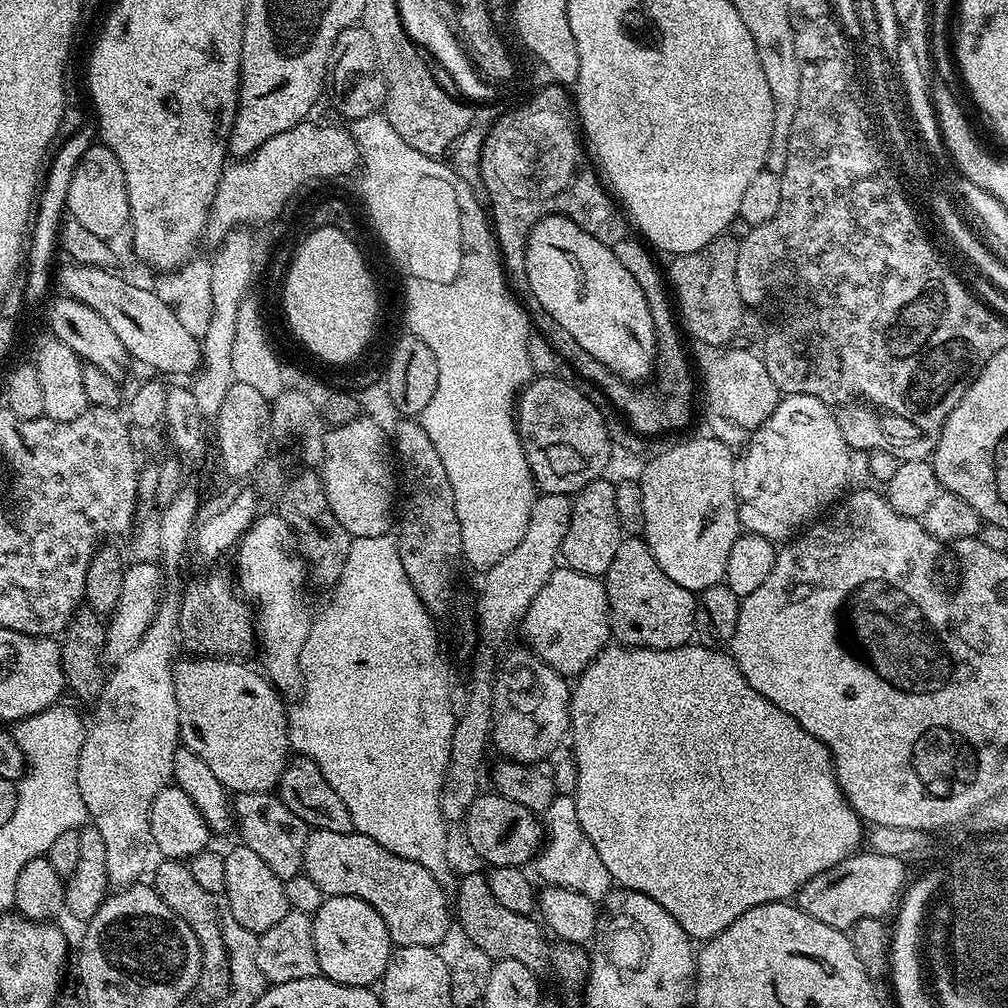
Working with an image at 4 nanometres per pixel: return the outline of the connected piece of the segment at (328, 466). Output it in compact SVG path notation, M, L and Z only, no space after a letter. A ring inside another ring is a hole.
M359 416L329 429L324 435L320 473L334 516L353 538L380 537L391 531L396 518L398 482L389 437L376 421Z

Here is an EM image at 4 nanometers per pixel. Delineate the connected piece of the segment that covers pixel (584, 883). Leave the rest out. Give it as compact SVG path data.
M558 794L542 814L542 823L545 843L538 854L536 865L539 874L546 880L544 882L553 887L574 890L597 902L606 897L611 891L612 879L602 858L598 856L598 850L578 822L575 797Z

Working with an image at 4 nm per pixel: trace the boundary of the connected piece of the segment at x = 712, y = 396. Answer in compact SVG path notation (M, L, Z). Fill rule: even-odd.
M729 347L721 351L708 364L704 372L704 420L708 423L707 431L716 439L729 446L747 445L753 435L760 432L762 422L774 414L776 404L781 398L781 392L774 386L770 374L766 374L766 366L759 355L747 352L744 348Z

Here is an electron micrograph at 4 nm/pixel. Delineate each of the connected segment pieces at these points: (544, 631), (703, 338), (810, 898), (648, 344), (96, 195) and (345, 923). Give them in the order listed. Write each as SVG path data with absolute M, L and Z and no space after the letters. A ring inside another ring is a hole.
M567 566L557 567L550 574L548 584L538 590L537 597L528 608L522 619L522 627L528 635L527 643L531 651L541 660L545 660L551 668L558 670L565 678L579 677L594 662L594 658L602 651L610 640L610 613L608 610L608 592L604 588L603 579L586 574L578 574Z
M725 234L702 246L702 250L675 257L673 264L666 268L666 280L683 331L687 335L689 332L698 343L716 348L712 350L731 345L744 324L746 306L738 294L738 282L734 282L739 245L735 235Z
M871 850L857 851L830 870L807 880L796 893L794 903L810 914L810 918L818 918L818 922L841 930L851 930L862 918L878 920L887 917L887 912L897 907L906 888L904 863L898 856Z
M557 214L544 217L533 226L525 246L525 262L531 299L542 306L542 310L554 318L554 322L558 322L590 358L602 362L602 366L629 382L644 382L640 380L653 375L658 355L656 323L650 314L644 288L638 286L631 267L624 263L615 247L598 242L594 234L586 234L582 226Z
M103 142L92 144L78 162L70 180L66 212L71 219L82 222L90 234L98 234L98 238L107 241L111 241L112 236L118 235L123 228L125 231L129 227L126 178L118 158Z
M329 896L312 916L312 929L320 975L351 988L366 988L381 979L394 945L386 930L386 922L374 906L349 896Z

